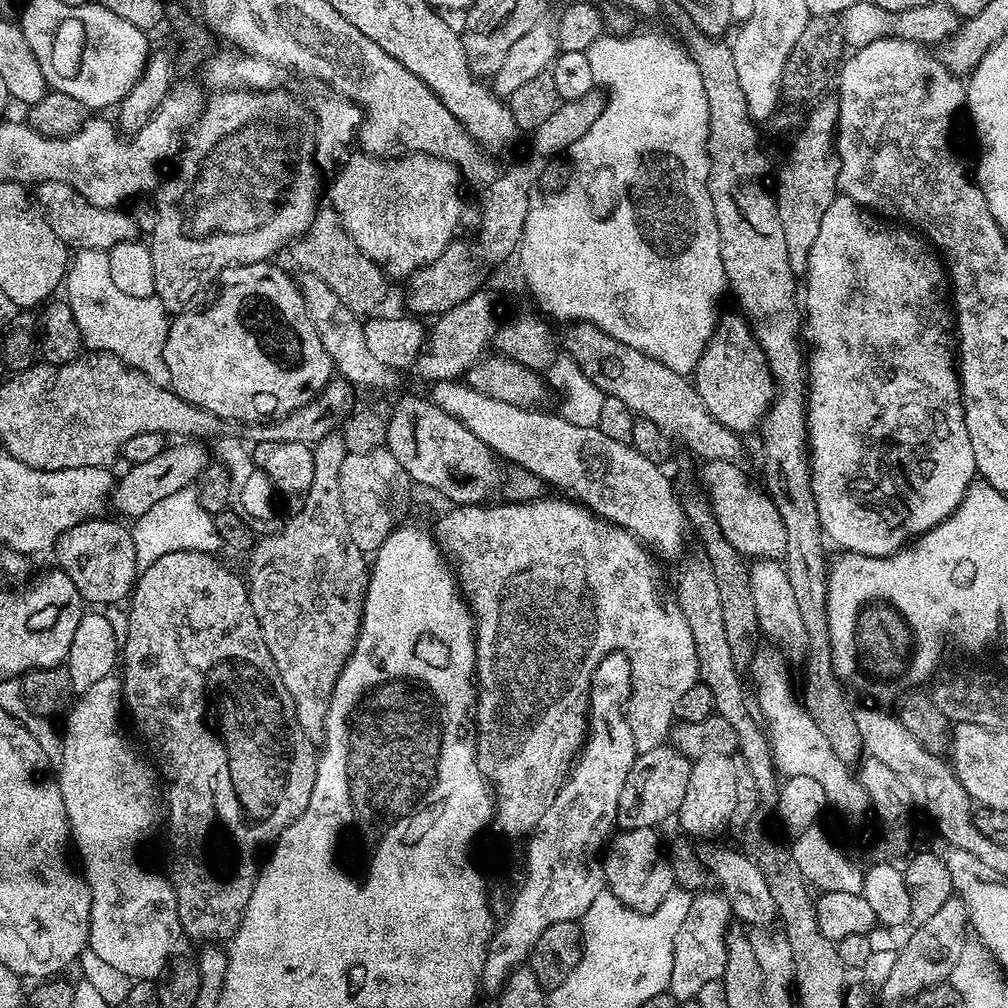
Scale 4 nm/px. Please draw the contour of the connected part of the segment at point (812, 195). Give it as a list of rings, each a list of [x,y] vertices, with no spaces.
[[[824,98],[801,123],[795,133],[796,141],[788,152],[788,161],[780,172],[780,181],[775,181],[774,195],[778,206],[778,219],[782,222],[782,231],[786,237],[786,251],[790,257],[790,268],[797,278],[808,275],[810,250],[814,250],[814,241],[818,239],[818,229],[822,227],[822,214],[830,210],[836,201],[838,189],[836,174],[838,161],[834,151],[836,120],[840,109],[835,99]]]

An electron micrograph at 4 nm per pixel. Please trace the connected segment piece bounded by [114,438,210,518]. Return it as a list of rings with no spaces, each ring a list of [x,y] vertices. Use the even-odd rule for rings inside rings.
[[[188,438],[176,442],[173,448],[172,445],[165,446],[155,458],[150,458],[150,462],[131,465],[127,469],[129,472],[121,480],[119,477],[114,484],[114,508],[116,504],[117,510],[121,512],[119,515],[140,517],[150,510],[150,506],[170,498],[170,494],[175,494],[184,487],[193,487],[210,463],[208,452],[203,446],[203,443]]]

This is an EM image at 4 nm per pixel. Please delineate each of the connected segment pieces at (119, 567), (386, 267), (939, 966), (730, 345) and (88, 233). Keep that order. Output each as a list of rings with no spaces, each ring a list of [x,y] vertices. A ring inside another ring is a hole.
[[[108,519],[83,520],[64,528],[54,545],[55,567],[67,574],[80,597],[92,606],[123,601],[131,593],[138,575],[131,531],[127,527],[124,529],[119,519]]]
[[[371,154],[359,155],[349,155],[339,171],[335,173],[336,185],[332,188],[331,208],[337,212],[341,227],[365,258],[372,260],[373,264],[376,264],[393,281],[400,280],[403,276],[411,278],[420,268],[438,259],[448,244],[455,241],[458,236],[456,227],[460,224],[462,184],[453,183],[452,188],[444,192],[444,200],[436,200],[436,188],[432,188],[432,180],[440,180],[440,168],[432,168],[432,164],[441,164],[444,161],[444,168],[452,172],[448,180],[462,180],[462,173],[455,164],[437,156],[413,154],[385,158]]]
[[[953,896],[937,913],[914,929],[916,930],[903,946],[897,949],[896,963],[884,984],[878,988],[878,994],[888,1006],[898,1006],[906,1000],[911,1001],[922,990],[949,981],[970,934],[967,908],[959,897]]]
[[[731,310],[719,317],[708,345],[704,347],[702,358],[694,373],[696,393],[706,402],[706,410],[712,417],[731,432],[745,434],[763,421],[764,415],[776,397],[776,383],[772,381],[772,371],[762,354],[762,346],[752,332],[752,325],[739,311]]]
[[[42,182],[34,188],[34,207],[40,216],[58,234],[63,244],[72,250],[83,250],[93,254],[107,252],[109,248],[124,244],[128,240],[136,240],[138,231],[135,220],[127,211],[120,208],[103,208],[94,206],[74,186],[66,186],[66,182]]]

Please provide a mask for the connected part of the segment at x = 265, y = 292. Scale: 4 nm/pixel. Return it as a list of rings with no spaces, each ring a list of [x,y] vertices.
[[[273,264],[238,265],[219,273],[220,289],[212,304],[201,312],[184,310],[168,326],[164,357],[166,370],[170,370],[170,388],[186,402],[222,419],[283,418],[314,400],[334,376],[332,359],[318,338],[318,330],[314,330],[314,322],[310,322],[299,283]]]

